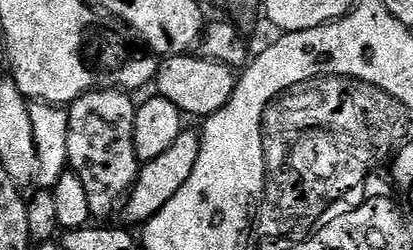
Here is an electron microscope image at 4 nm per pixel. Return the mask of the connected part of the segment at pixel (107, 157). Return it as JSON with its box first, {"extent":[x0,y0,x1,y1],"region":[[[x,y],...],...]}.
{"extent":[67,89,141,218],"region":[[[102,89],[85,93],[67,106],[68,169],[86,191],[89,211],[93,218],[108,217],[112,208],[128,196],[128,190],[140,174],[141,162],[134,151],[134,119],[137,102],[119,89]]]}

